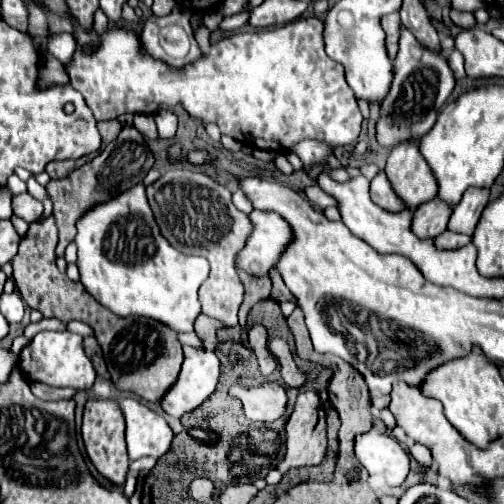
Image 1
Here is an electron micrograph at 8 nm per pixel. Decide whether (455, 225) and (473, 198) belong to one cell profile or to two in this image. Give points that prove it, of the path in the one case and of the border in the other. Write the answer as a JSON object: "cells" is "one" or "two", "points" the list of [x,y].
{"cells":"one","points":[[464,206]]}

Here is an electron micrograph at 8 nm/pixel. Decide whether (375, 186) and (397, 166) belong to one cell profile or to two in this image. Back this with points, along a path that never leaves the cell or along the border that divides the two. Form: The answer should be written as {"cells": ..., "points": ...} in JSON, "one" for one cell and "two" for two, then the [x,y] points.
{"cells":"two","points":[[384,171],[394,191],[408,208]]}

